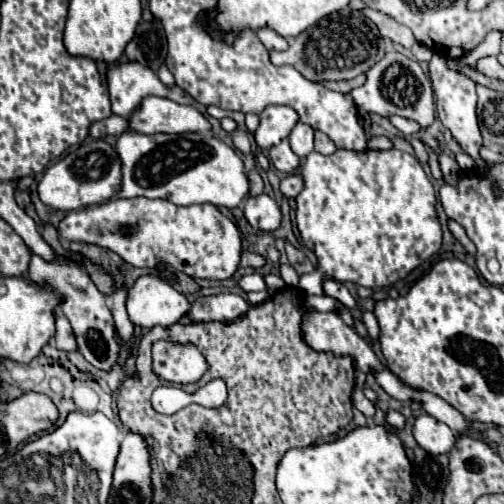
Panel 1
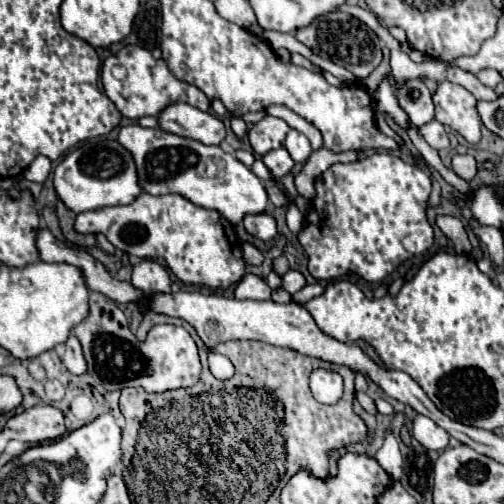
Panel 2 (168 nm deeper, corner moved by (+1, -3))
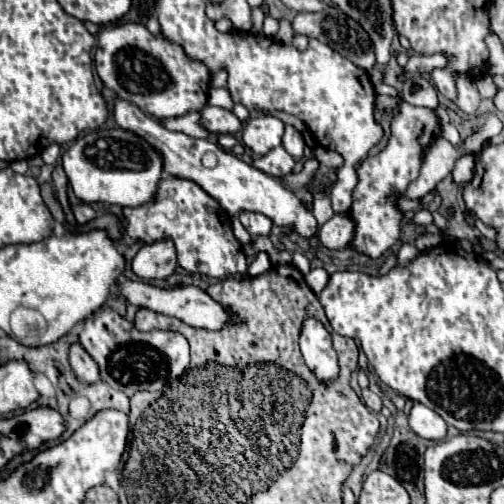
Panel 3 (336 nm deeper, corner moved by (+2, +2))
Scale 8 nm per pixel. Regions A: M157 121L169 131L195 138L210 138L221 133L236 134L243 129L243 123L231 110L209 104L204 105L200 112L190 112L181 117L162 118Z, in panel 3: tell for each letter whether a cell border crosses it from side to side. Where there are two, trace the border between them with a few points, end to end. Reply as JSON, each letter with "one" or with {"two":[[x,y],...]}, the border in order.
{"A":{"two":[[199,112],[198,123],[211,135]]}}

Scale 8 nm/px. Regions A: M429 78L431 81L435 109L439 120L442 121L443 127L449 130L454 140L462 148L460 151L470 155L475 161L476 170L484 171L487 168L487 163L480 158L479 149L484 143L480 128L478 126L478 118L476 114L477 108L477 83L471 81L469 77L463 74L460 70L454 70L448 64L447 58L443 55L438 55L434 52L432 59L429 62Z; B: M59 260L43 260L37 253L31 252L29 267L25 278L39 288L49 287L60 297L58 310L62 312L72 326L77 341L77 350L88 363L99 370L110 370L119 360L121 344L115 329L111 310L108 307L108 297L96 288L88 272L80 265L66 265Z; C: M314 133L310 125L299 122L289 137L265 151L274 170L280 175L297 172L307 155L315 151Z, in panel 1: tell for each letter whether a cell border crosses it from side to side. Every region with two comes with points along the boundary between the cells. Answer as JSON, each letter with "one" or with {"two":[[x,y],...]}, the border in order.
{"A":"one","B":"one","C":{"two":[[287,137],[291,150],[301,161]]}}

